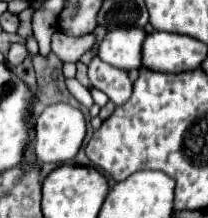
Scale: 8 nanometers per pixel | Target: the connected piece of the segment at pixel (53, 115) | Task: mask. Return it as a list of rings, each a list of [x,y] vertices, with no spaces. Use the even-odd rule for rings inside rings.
[[[69,104],[47,106],[35,118],[35,152],[43,164],[67,164],[79,152],[87,134],[87,120],[81,110]]]

